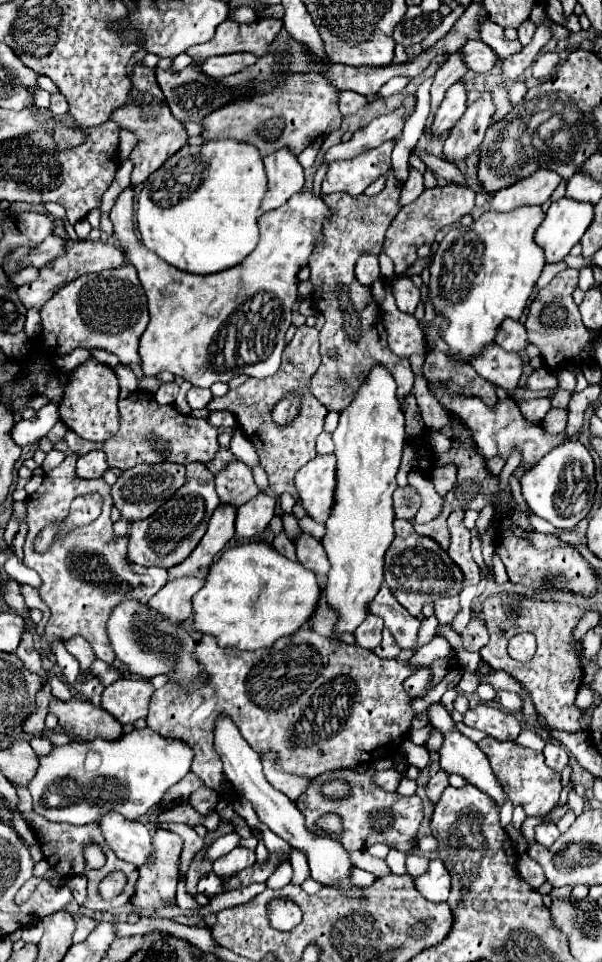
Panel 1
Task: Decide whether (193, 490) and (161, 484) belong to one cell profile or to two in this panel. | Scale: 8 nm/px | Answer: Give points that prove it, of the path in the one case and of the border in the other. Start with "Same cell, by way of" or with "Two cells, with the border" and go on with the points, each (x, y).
Two cells, with the border (130, 522), (147, 519), (158, 510), (158, 507), (161, 507), (168, 499), (171, 499), (174, 493), (177, 493), (186, 484), (186, 466)

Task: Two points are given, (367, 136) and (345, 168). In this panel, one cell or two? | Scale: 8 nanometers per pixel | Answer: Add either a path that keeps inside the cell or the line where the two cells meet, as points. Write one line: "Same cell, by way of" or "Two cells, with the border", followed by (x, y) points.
Two cells, with the border (329, 164), (335, 160), (353, 159), (356, 155), (361, 155), (364, 151), (375, 149), (386, 141), (395, 140)

